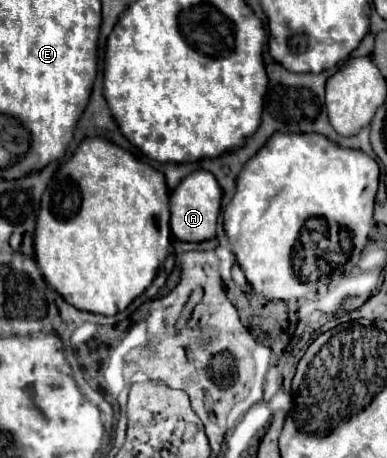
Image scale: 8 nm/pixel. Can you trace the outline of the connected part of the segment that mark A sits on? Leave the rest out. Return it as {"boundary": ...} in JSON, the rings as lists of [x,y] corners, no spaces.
{"boundary":[[[196,170],[188,174],[170,196],[170,212],[172,212],[170,228],[174,236],[182,242],[204,242],[204,240],[214,238],[216,220],[220,214],[220,200],[222,200],[222,190],[214,174],[206,170]]]}

